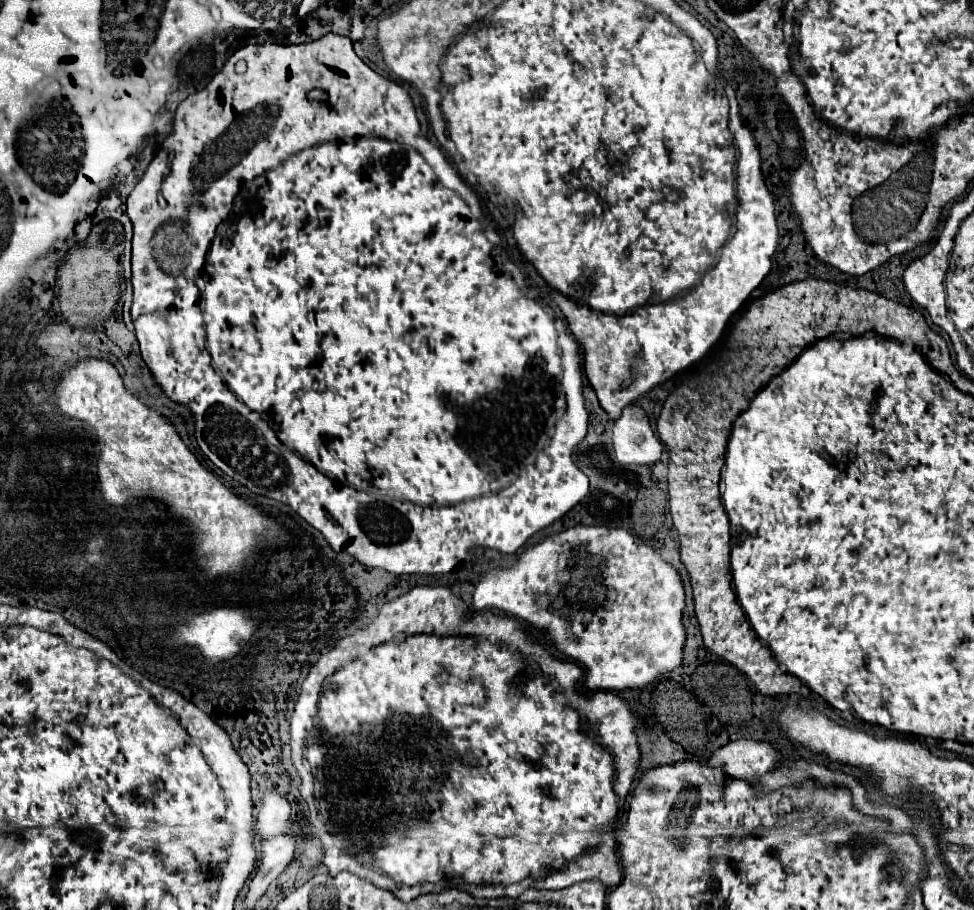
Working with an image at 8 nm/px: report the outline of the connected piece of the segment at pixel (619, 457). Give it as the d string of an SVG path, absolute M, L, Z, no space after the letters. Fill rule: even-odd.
M626 406L612 426L616 462L652 466L662 456L662 442L652 432L646 412L640 406Z

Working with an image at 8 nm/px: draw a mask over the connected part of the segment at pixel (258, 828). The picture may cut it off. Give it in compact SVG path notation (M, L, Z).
M268 790L262 800L262 808L258 812L254 832L258 840L276 838L288 832L290 822L290 802L278 794L276 790Z

